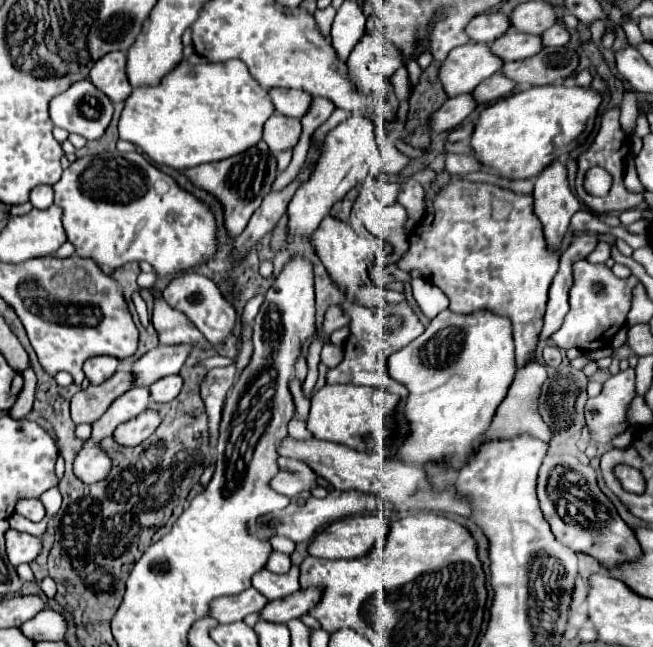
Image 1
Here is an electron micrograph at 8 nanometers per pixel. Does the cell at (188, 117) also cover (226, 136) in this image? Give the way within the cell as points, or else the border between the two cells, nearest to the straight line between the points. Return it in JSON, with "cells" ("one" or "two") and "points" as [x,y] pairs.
{"cells":"one","points":[[206,128]]}

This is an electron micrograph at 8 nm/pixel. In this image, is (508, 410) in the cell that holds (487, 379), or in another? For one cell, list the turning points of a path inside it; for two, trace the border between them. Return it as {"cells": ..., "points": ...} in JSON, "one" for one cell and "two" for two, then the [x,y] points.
{"cells":"two","points":[[466,463],[466,459],[471,454],[476,440],[488,430],[498,406],[506,397],[512,385],[517,366]]}

